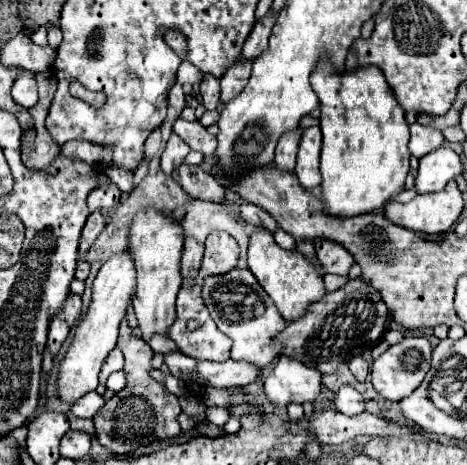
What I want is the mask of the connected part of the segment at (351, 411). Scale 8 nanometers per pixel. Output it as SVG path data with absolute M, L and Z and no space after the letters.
M343 386L339 392L337 392L337 398L335 398L335 408L347 416L355 416L355 414L361 414L363 412L363 398L357 390L353 390L351 386Z

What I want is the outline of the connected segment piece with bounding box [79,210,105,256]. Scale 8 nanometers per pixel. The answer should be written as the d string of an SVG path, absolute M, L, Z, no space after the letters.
M99 210L91 212L87 222L85 222L85 228L81 232L81 240L79 240L79 256L85 256L87 250L91 248L91 244L95 242L95 238L101 234L101 230L105 228L105 218Z

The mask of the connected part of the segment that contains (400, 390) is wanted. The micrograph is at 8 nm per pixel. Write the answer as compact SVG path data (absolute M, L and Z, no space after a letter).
M409 336L409 338L403 338L399 344L389 346L387 352L383 352L373 362L373 368L371 368L373 388L381 396L385 396L387 400L393 400L393 402L403 400L415 388L419 388L419 384L423 382L425 374L429 372L429 368L431 368L431 352L433 352L433 346L423 336Z

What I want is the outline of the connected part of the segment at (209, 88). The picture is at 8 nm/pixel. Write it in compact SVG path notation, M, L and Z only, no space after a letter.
M205 76L199 84L199 94L207 110L215 110L219 104L219 80L215 76Z

